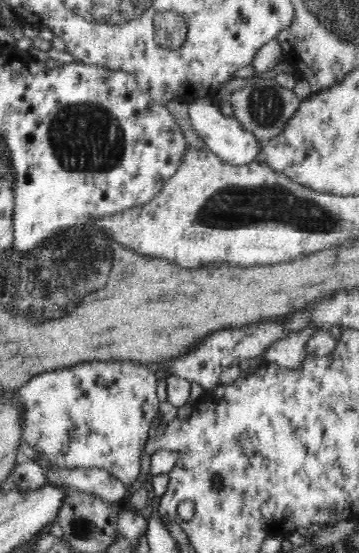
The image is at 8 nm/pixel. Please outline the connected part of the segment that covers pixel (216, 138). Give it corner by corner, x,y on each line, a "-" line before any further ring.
193,101
188,107
193,129
201,137
203,145
221,160
233,165
247,165
261,156
261,142
258,138
243,128
237,118
221,114
217,104
212,101

